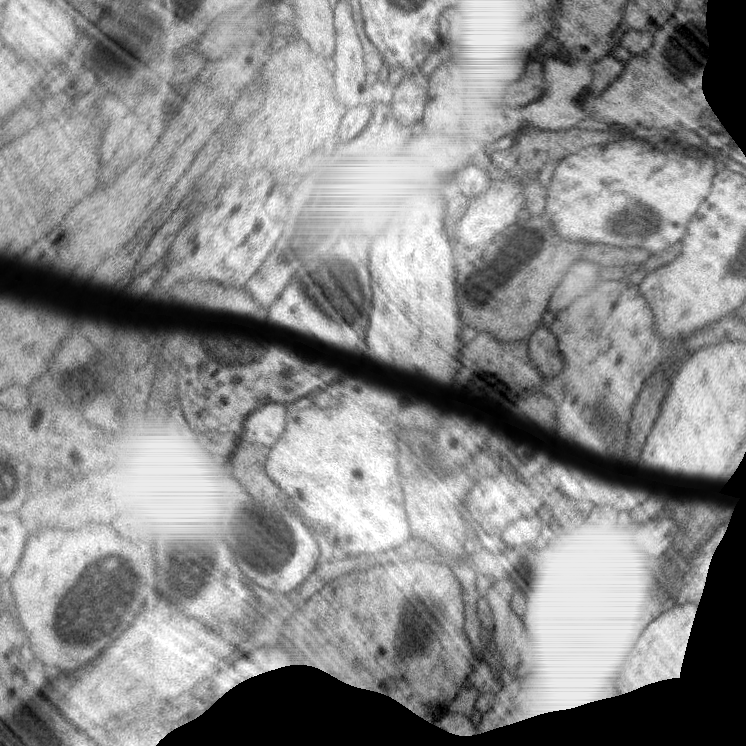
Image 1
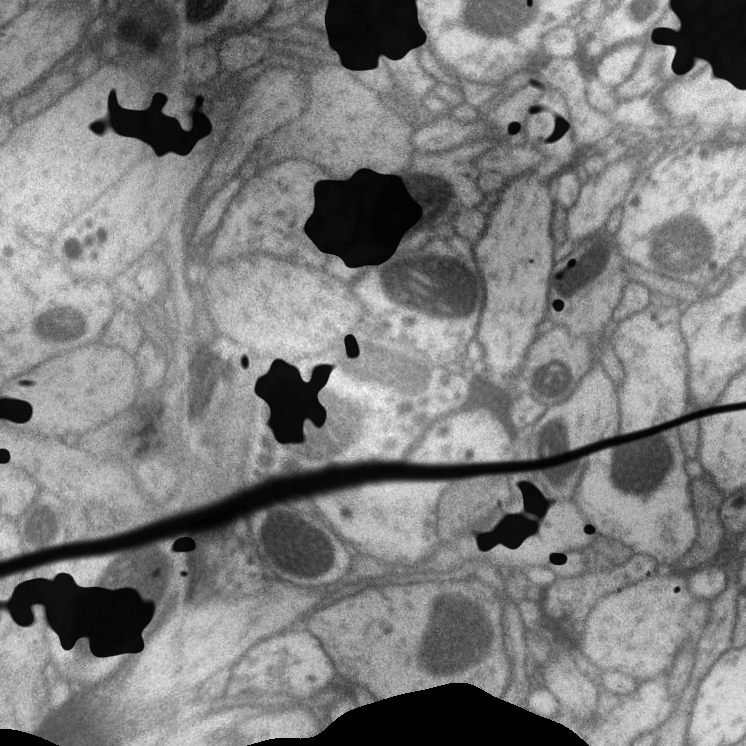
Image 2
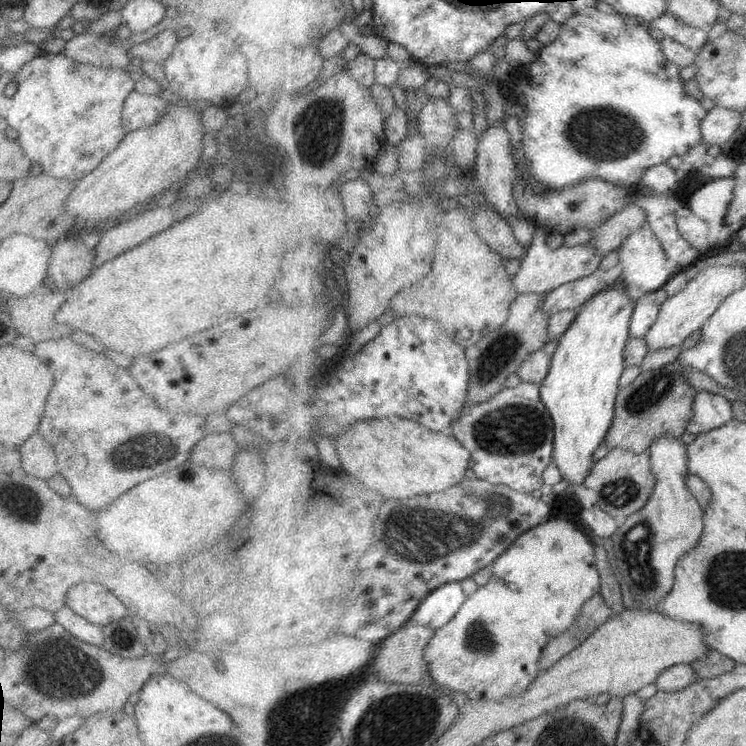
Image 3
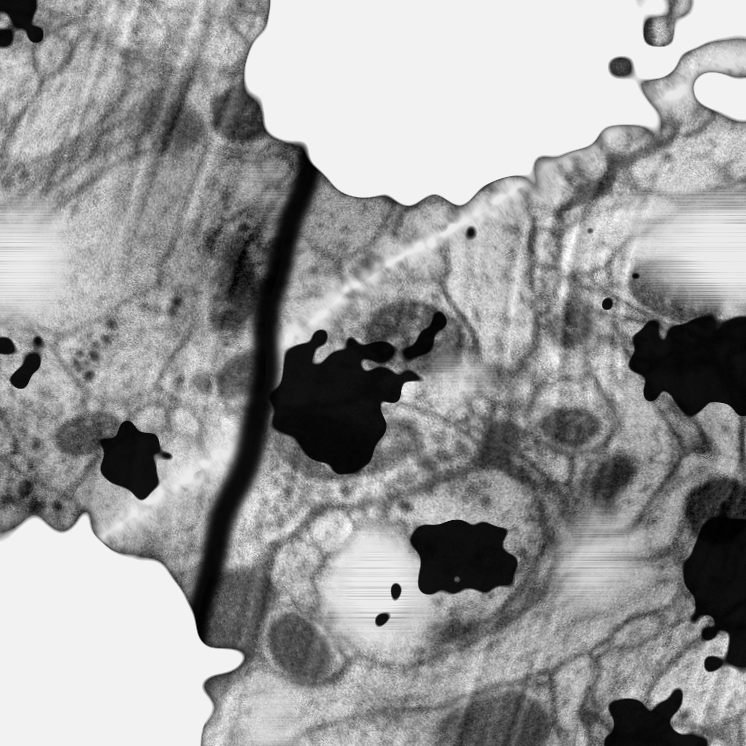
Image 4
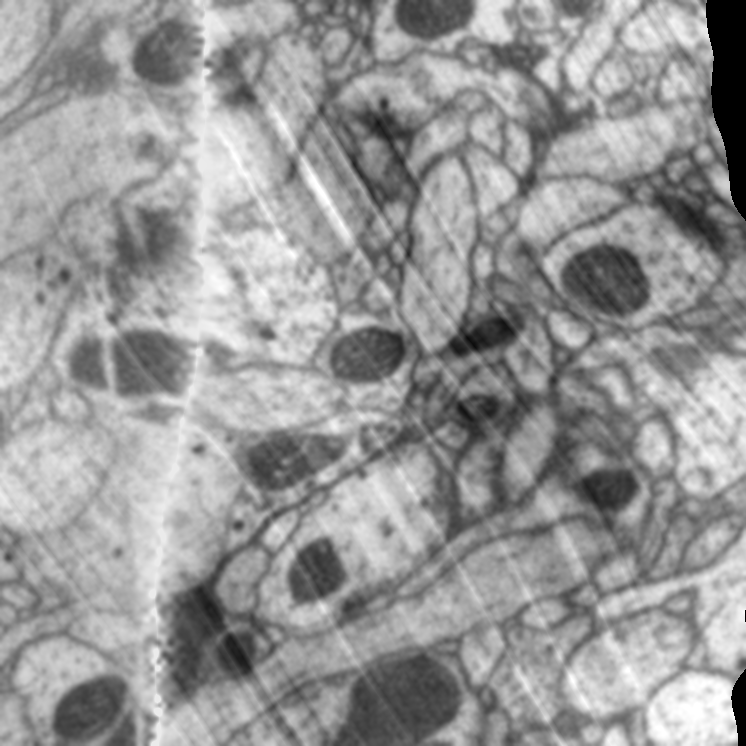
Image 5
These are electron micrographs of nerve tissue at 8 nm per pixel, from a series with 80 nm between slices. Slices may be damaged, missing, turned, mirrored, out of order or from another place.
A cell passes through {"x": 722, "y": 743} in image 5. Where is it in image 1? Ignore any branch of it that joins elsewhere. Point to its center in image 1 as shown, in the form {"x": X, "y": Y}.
{"x": 671, "y": 652}

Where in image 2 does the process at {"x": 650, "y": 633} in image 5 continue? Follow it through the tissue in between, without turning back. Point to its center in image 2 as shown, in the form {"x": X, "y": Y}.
{"x": 637, "y": 633}

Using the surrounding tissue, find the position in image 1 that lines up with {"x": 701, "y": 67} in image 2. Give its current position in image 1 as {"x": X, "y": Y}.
{"x": 613, "y": 78}

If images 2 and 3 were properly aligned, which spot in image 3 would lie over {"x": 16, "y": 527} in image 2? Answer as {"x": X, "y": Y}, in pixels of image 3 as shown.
{"x": 103, "y": 632}

